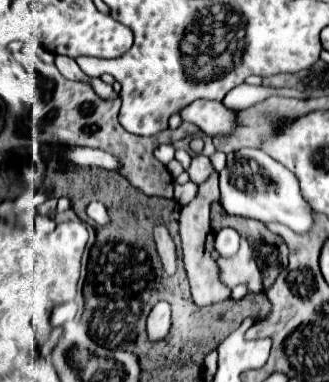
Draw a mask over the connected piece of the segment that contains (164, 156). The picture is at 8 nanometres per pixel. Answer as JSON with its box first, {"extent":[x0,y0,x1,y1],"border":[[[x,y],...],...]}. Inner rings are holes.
{"extent":[155,144,175,164],"border":[[[161,144],[161,146],[155,148],[155,158],[157,158],[159,162],[163,162],[163,164],[171,162],[171,160],[173,160],[173,154],[175,154],[173,144]]]}

